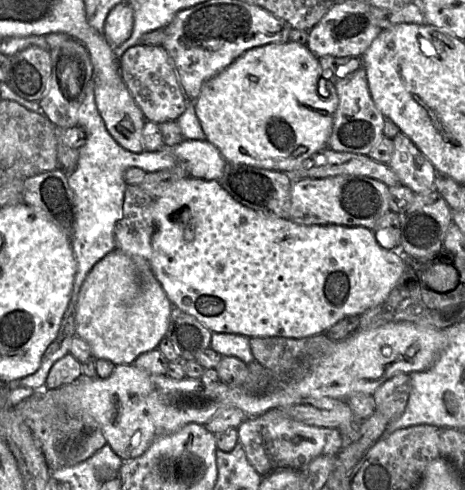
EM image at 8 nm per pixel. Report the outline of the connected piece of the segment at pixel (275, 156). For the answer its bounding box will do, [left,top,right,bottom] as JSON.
[194,40,339,173]

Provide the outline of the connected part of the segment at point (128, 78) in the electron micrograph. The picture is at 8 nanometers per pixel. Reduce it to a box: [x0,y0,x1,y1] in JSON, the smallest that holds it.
[119,44,187,123]

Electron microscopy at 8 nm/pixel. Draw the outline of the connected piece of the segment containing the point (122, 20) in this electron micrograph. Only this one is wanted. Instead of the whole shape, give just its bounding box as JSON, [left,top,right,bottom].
[104,3,134,50]

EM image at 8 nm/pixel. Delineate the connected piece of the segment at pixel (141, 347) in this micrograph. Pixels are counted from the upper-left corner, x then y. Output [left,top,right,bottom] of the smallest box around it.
[76,247,172,365]

